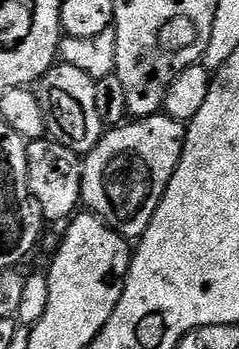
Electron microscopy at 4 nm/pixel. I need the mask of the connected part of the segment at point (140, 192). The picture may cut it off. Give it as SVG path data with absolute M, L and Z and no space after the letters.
M168 115L143 116L119 124L117 128L103 131L98 145L85 153L82 167L81 203L94 215L100 217L112 230L125 236L127 241L137 241L148 230L160 202L164 198L164 190L168 190L168 182L172 182L172 174L182 157L182 144L186 141L187 125L180 120L173 120Z

